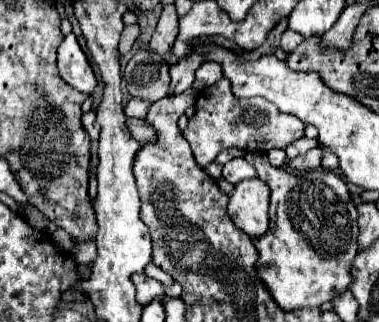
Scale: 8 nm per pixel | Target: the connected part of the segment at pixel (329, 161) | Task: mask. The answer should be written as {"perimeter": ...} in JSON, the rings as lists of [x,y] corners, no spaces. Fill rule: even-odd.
{"perimeter":[[[318,143],[316,147],[320,147],[320,149],[324,151],[324,153],[322,153],[322,167],[324,167],[324,169],[336,169],[336,167],[338,167],[338,159],[336,159],[336,155],[330,153],[328,147],[322,145],[322,143]]]}

